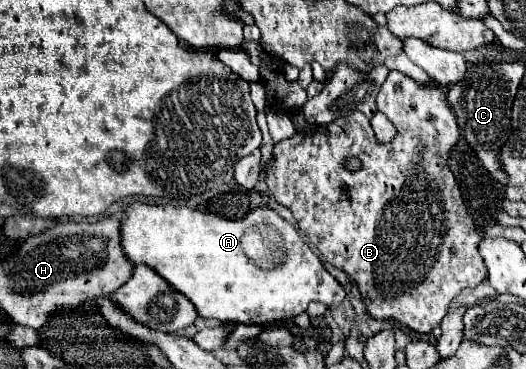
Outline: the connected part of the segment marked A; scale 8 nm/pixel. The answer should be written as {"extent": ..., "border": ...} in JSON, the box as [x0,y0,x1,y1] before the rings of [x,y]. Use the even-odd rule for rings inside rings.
{"extent":[120,201,346,325],"border":[[[134,201],[124,207],[120,221],[122,249],[126,259],[130,259],[134,265],[148,265],[158,275],[162,275],[170,287],[192,301],[198,315],[204,319],[212,317],[220,323],[230,321],[244,325],[264,325],[292,319],[304,313],[310,301],[336,307],[346,297],[344,287],[324,269],[320,259],[304,243],[298,231],[270,207],[258,207],[242,219],[226,219],[214,213],[190,209],[186,205],[146,205]]]}

